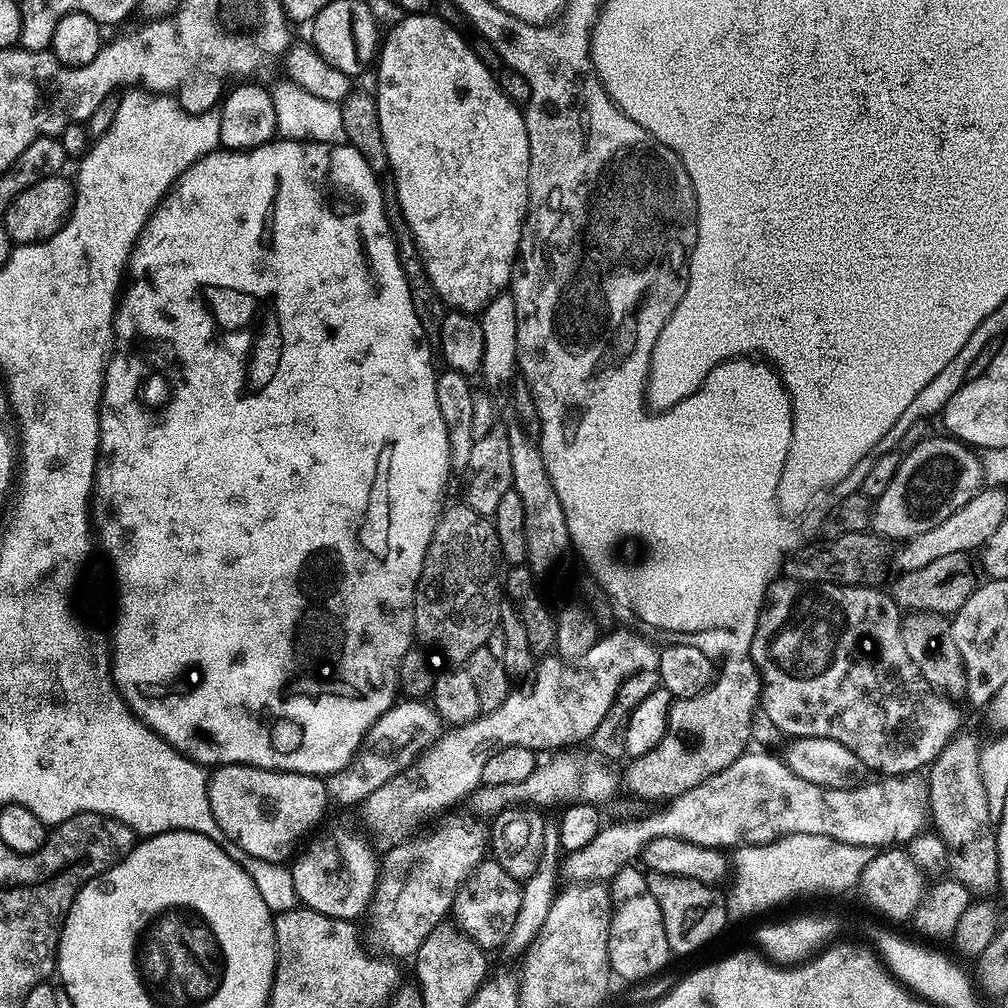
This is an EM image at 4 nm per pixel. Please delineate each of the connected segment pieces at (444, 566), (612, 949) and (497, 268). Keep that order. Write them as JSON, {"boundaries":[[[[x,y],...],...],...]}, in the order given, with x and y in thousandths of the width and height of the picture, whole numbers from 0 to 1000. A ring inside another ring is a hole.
{"boundaries":[[[[459,498],[441,503],[437,509],[427,542],[423,546],[421,564],[417,578],[413,581],[413,626],[412,634],[418,640],[430,639],[445,655],[445,660],[463,660],[470,645],[483,640],[486,629],[496,621],[496,600],[502,587],[502,571],[496,567],[496,560],[501,559],[494,538],[491,519],[485,513],[474,510]]],[[[620,859],[613,862],[605,874],[605,908],[603,911],[603,952],[606,963],[619,974],[640,974],[653,966],[669,948],[661,931],[657,903],[643,882],[643,869],[634,860]]],[[[405,14],[397,20],[389,29],[385,32],[385,37],[380,37],[379,43],[375,48],[375,63],[373,67],[373,87],[371,86],[371,94],[373,97],[373,104],[375,105],[375,121],[379,121],[379,137],[383,141],[383,157],[385,158],[385,166],[387,168],[387,178],[390,183],[393,184],[395,188],[395,200],[399,204],[399,212],[401,213],[401,219],[404,220],[405,226],[409,229],[409,235],[413,241],[413,246],[417,250],[417,259],[421,262],[423,272],[427,276],[429,286],[437,293],[438,298],[445,307],[453,310],[467,310],[469,312],[475,312],[480,309],[487,298],[492,294],[497,293],[507,283],[508,271],[514,262],[514,255],[516,252],[516,237],[518,236],[518,228],[520,227],[520,215],[524,213],[524,174],[526,173],[526,137],[522,133],[522,121],[520,120],[520,112],[506,97],[502,97],[502,93],[498,93],[496,88],[496,80],[481,65],[479,62],[474,58],[474,54],[470,54],[467,43],[463,39],[459,40],[458,37],[452,33],[453,29],[449,25],[445,24],[443,20],[438,18],[436,15],[430,14]]]]}

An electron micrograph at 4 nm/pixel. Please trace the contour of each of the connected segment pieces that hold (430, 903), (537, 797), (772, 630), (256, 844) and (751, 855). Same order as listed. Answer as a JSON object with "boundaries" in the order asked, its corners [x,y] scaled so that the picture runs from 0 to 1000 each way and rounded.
{"boundaries":[[[[440,817],[434,825],[421,829],[418,833],[394,837],[380,846],[379,856],[375,861],[373,881],[369,884],[369,892],[364,897],[365,925],[369,928],[369,937],[374,945],[382,949],[412,949],[424,929],[438,917],[448,902],[448,892],[456,880],[457,874],[464,866],[473,861],[482,849],[482,825],[476,821],[467,821],[464,817]]],[[[560,744],[549,754],[537,757],[530,764],[530,768],[526,768],[526,772],[522,772],[522,776],[517,778],[507,778],[506,780],[494,780],[486,782],[477,780],[470,787],[470,794],[476,797],[476,806],[483,812],[491,811],[493,806],[499,806],[505,800],[536,800],[532,798],[556,798],[563,799],[564,796],[575,795],[580,798],[589,798],[599,800],[599,797],[606,792],[611,786],[611,774],[613,778],[613,770],[610,770],[604,759],[598,753],[587,750],[574,750],[573,747],[567,746],[571,744]]],[[[771,573],[766,580],[762,582],[762,589],[760,592],[760,598],[758,604],[754,607],[754,616],[750,622],[750,628],[746,637],[746,645],[744,648],[744,654],[749,667],[754,674],[754,693],[752,695],[753,701],[756,703],[756,706],[759,706],[762,709],[762,714],[771,722],[774,726],[779,726],[779,731],[789,732],[795,730],[796,732],[827,732],[827,736],[835,736],[835,740],[839,740],[839,744],[847,744],[847,748],[851,748],[851,752],[855,752],[858,763],[864,764],[865,762],[877,772],[897,772],[902,768],[901,766],[909,766],[912,762],[920,763],[922,759],[925,758],[927,754],[932,752],[932,748],[941,737],[943,737],[946,731],[949,729],[948,721],[952,718],[952,710],[948,706],[948,702],[943,698],[945,696],[943,693],[938,692],[936,689],[931,688],[930,685],[921,679],[919,673],[912,667],[911,662],[908,661],[907,657],[900,652],[899,643],[896,641],[895,635],[895,623],[894,623],[894,614],[895,614],[895,605],[892,601],[889,600],[888,595],[885,594],[884,590],[880,586],[872,587],[874,584],[869,581],[854,581],[851,579],[814,579],[813,577],[803,577],[801,575],[787,575],[785,573]]],[[[220,758],[211,766],[214,767],[206,770],[206,792],[212,815],[220,823],[227,838],[244,843],[244,847],[260,855],[282,857],[295,844],[293,833],[301,834],[311,824],[309,821],[320,812],[321,805],[327,802],[325,781],[315,770],[270,766],[266,762],[249,762],[247,758]]],[[[788,827],[775,829],[763,837],[731,840],[725,849],[726,886],[723,884],[720,892],[723,906],[730,910],[750,909],[793,889],[810,889],[813,885],[825,885],[828,881],[841,881],[844,877],[846,880],[863,852],[863,845],[854,839],[833,837],[815,827]]]]}

